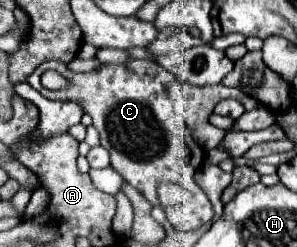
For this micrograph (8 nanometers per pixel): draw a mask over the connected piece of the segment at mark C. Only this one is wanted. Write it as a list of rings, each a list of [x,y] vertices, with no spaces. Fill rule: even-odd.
[[[51,60],[39,66],[27,78],[27,82],[49,100],[77,100],[79,104],[83,104],[85,112],[93,118],[93,126],[99,132],[101,146],[107,148],[107,152],[111,154],[111,166],[131,186],[135,186],[143,196],[147,196],[153,206],[159,204],[157,186],[161,182],[177,182],[191,190],[193,206],[181,204],[177,208],[165,208],[173,210],[173,214],[167,214],[167,218],[177,230],[195,230],[213,218],[211,202],[207,214],[207,198],[197,188],[197,184],[193,184],[193,174],[203,164],[205,150],[193,140],[187,124],[183,124],[183,118],[175,114],[173,102],[167,94],[167,84],[175,82],[175,78],[163,66],[151,60],[131,60],[127,66],[105,64],[101,70],[89,74],[75,74],[63,62]],[[45,70],[59,72],[63,78],[67,78],[69,86],[63,90],[43,88],[41,74]]]

